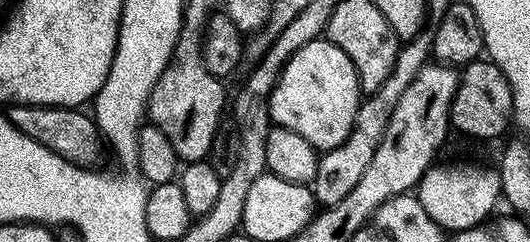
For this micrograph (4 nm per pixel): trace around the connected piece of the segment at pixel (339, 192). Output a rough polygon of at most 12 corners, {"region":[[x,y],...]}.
{"region":[[420,33],[400,46],[383,88],[360,106],[351,136],[320,154],[313,180],[326,209],[361,181],[409,83],[432,58]]}

